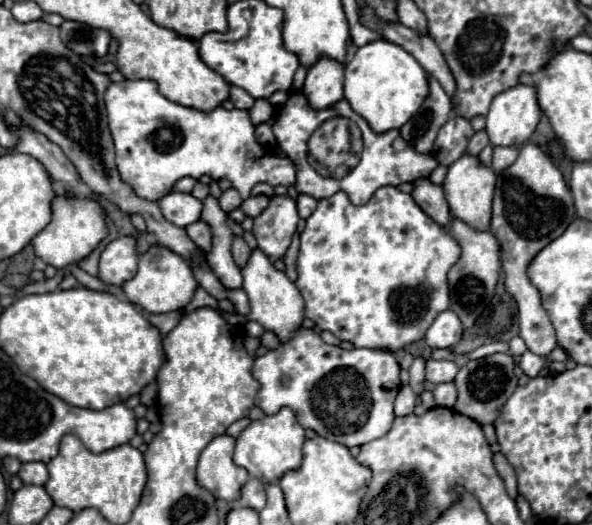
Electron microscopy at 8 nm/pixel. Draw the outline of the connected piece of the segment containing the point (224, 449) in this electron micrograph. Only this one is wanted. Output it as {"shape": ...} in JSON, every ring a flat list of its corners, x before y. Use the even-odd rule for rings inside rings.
{"shape":[[230,435,214,437,200,453,196,481,200,487,208,489,216,499,238,501,240,487,244,487,244,483,248,481,248,471,234,465,232,453,234,437]]}

